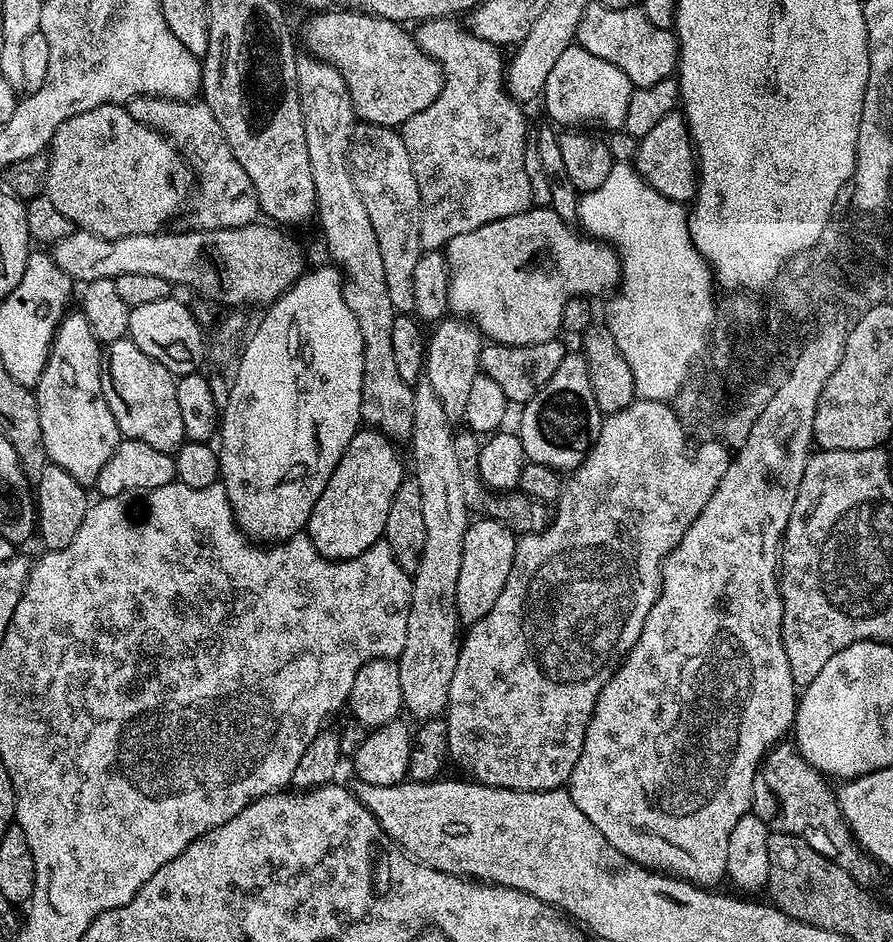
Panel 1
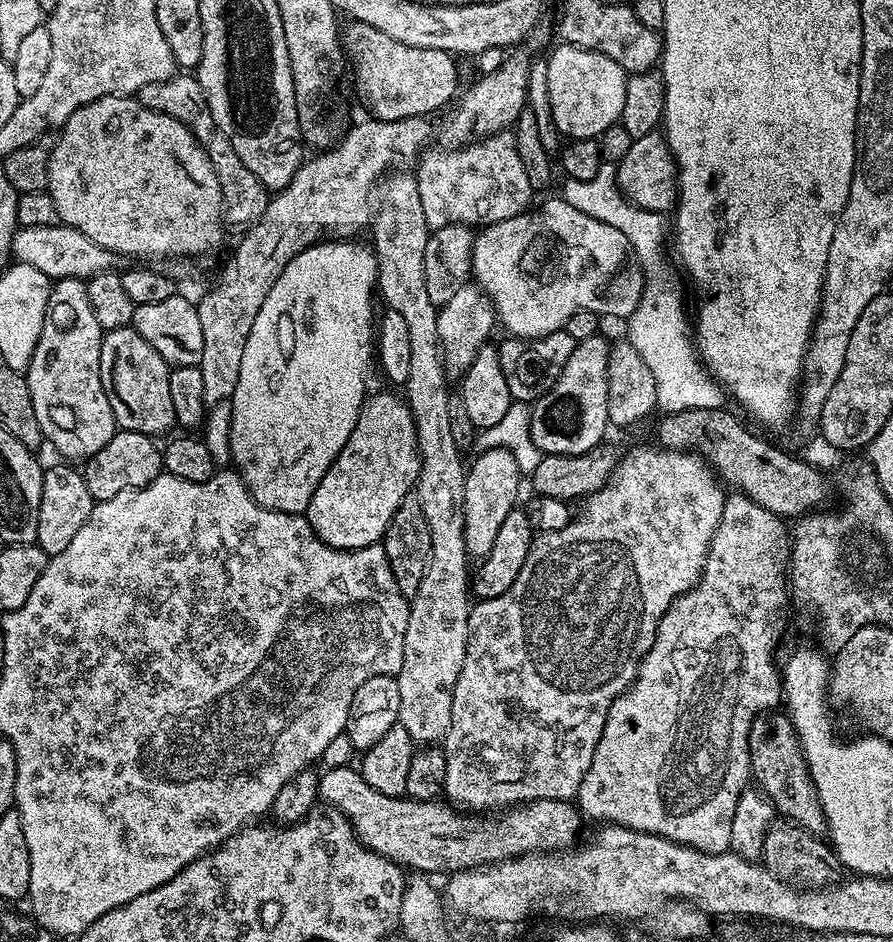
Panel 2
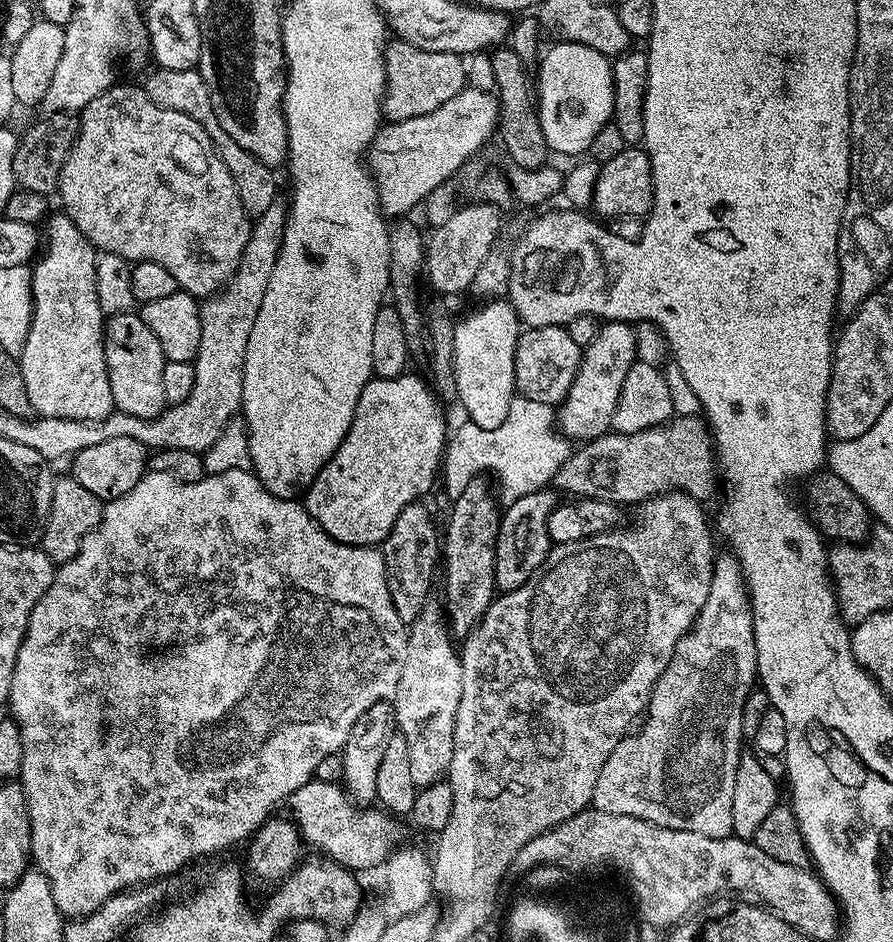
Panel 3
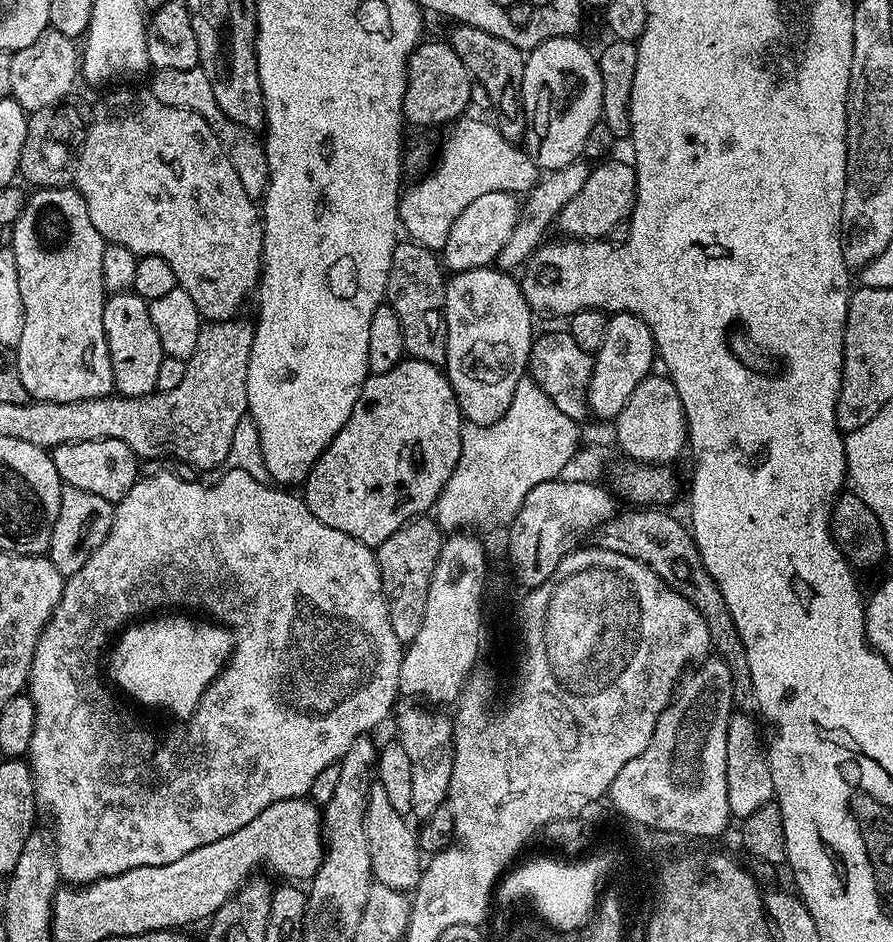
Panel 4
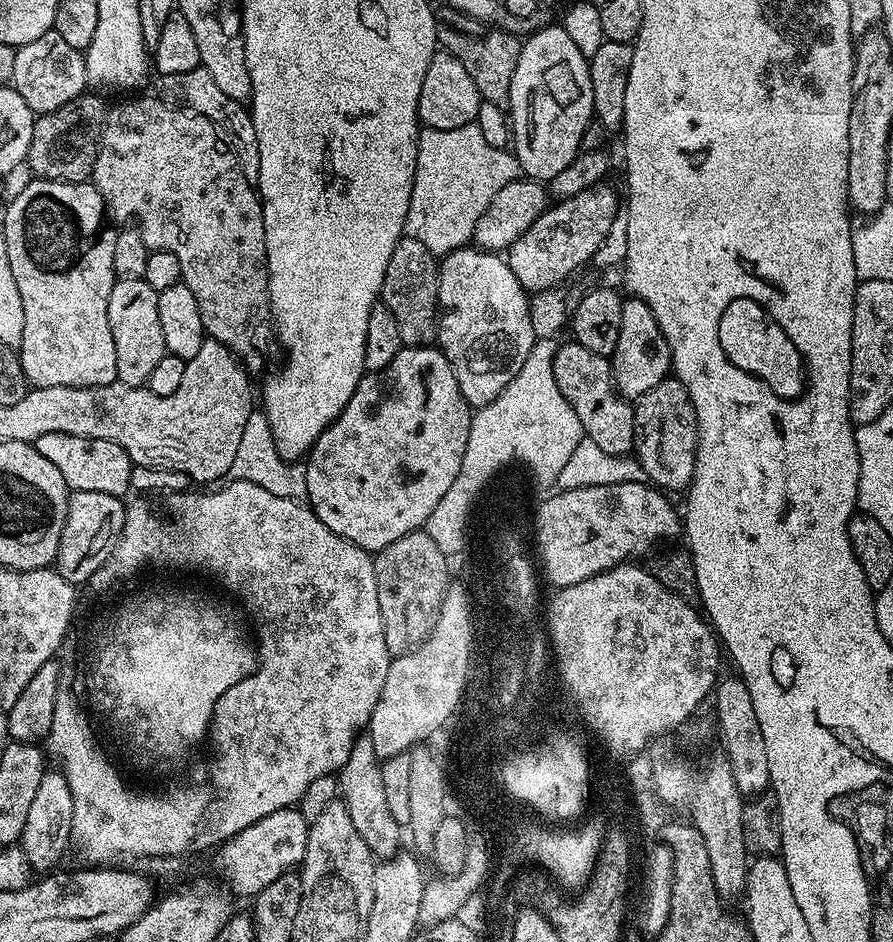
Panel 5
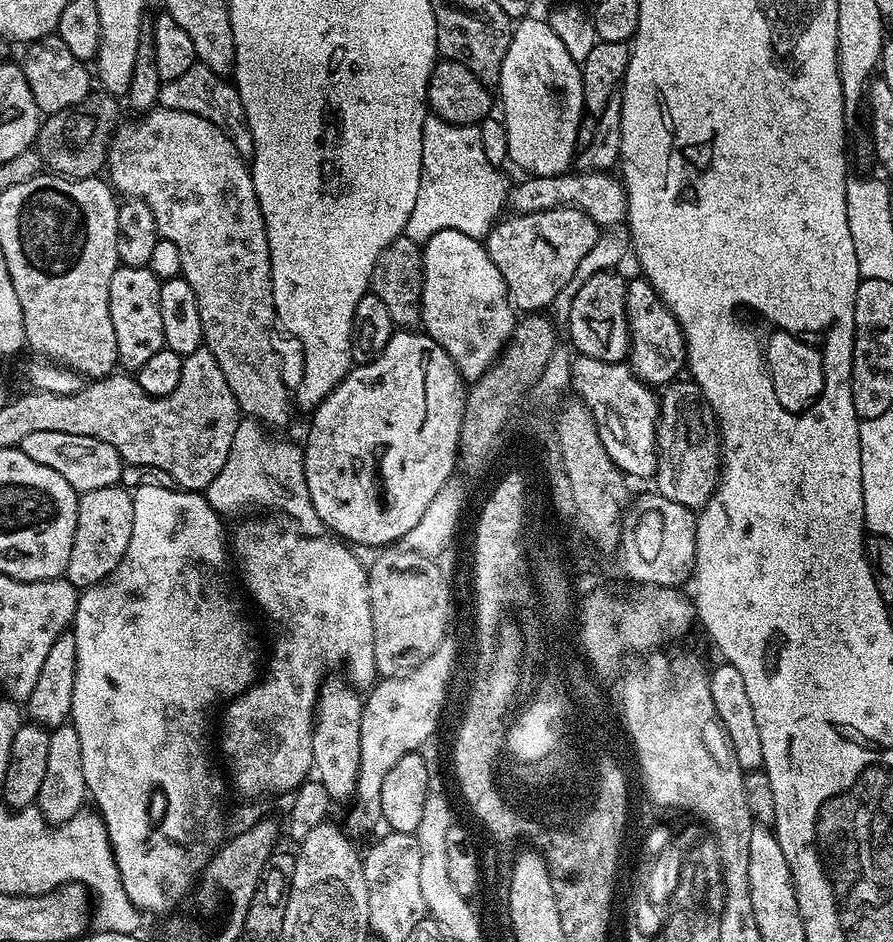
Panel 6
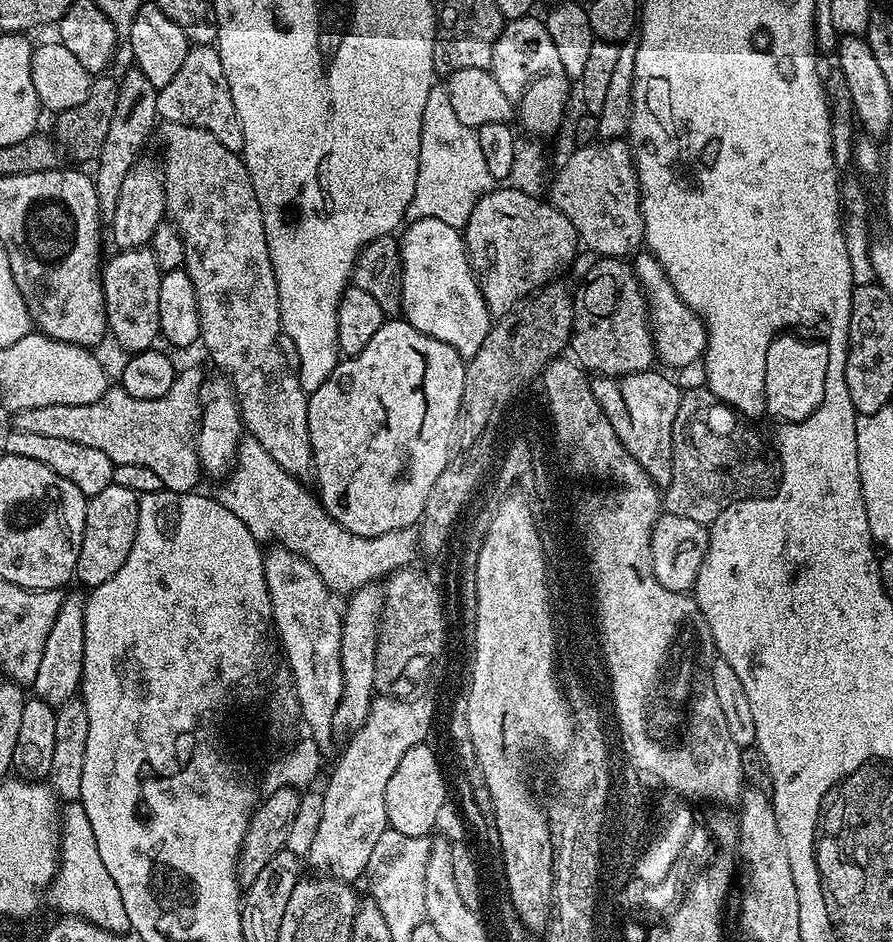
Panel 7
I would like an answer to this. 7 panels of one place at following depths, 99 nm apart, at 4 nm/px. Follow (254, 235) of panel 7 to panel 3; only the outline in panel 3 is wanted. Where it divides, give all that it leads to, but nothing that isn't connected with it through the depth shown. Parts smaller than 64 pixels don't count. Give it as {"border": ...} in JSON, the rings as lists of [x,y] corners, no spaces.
{"border":[[[117,83],[107,88],[94,102],[90,102],[82,109],[78,116],[80,122],[80,133],[76,135],[74,146],[62,166],[60,175],[60,186],[58,197],[64,203],[63,215],[68,216],[82,230],[82,234],[92,243],[92,247],[100,252],[118,254],[130,262],[145,260],[146,262],[158,262],[165,270],[174,274],[174,282],[177,289],[183,290],[197,298],[215,296],[232,279],[233,274],[238,270],[238,262],[242,258],[242,250],[246,250],[246,242],[252,233],[253,221],[250,219],[247,210],[242,206],[242,198],[238,198],[238,186],[234,186],[234,178],[230,170],[226,170],[226,162],[216,152],[210,134],[190,114],[178,110],[166,110],[154,102],[144,93],[143,87],[132,84]]]}

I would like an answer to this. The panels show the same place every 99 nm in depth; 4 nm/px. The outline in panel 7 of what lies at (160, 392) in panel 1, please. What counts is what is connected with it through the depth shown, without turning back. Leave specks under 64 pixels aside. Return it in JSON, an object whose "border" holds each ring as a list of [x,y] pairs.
{"border":[[[151,247],[126,248],[115,254],[117,256],[112,256],[109,260],[107,257],[100,277],[104,287],[104,309],[108,319],[108,332],[116,339],[118,347],[125,348],[125,353],[144,352],[161,339],[160,319],[158,318],[158,286],[162,273],[158,262],[154,262]]]}

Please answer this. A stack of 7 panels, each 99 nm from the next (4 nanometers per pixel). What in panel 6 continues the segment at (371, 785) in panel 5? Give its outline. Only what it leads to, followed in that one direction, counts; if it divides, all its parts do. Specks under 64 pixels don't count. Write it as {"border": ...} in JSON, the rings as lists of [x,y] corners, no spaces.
{"border":[[[325,679],[320,686],[320,697],[316,700],[316,718],[312,721],[312,766],[315,779],[326,786],[326,794],[334,802],[351,801],[356,795],[358,782],[358,758],[362,754],[360,731],[362,730],[362,696],[345,680]]]}

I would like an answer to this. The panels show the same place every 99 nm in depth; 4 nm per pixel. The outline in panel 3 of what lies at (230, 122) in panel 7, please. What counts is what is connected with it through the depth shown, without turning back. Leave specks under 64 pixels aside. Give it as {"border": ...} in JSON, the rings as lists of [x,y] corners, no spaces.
{"border":[[[156,68],[149,74],[148,81],[143,81],[142,87],[150,102],[166,110],[178,110],[190,114],[190,118],[194,118],[194,122],[201,124],[206,134],[210,134],[216,152],[222,158],[222,162],[226,162],[226,170],[230,170],[234,178],[234,186],[238,186],[238,198],[242,198],[242,206],[247,210],[249,217],[255,218],[266,214],[266,210],[270,210],[270,206],[277,203],[276,176],[272,173],[275,171],[269,165],[263,164],[254,154],[250,154],[250,150],[242,150],[242,146],[238,146],[238,142],[234,142],[234,138],[230,138],[230,134],[222,130],[218,118],[214,118],[214,110],[210,106],[210,90],[200,71],[196,68],[190,70]]]}

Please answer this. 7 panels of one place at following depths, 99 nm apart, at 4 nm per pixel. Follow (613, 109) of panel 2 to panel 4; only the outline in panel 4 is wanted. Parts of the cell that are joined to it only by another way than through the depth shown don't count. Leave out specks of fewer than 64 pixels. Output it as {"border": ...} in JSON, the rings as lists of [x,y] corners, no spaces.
{"border":[[[575,36],[550,38],[535,50],[527,53],[522,74],[520,103],[524,105],[523,147],[534,163],[544,172],[553,172],[562,166],[570,166],[584,155],[586,137],[602,117],[602,78],[598,74],[597,57]]]}

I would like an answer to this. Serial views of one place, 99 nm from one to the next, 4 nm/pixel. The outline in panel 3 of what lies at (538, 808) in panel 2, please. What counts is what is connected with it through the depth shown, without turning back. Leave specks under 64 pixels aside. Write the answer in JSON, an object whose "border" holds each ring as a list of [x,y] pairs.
{"border":[[[310,779],[288,796],[286,808],[292,811],[291,823],[305,845],[313,844],[320,851],[317,853],[349,870],[379,869],[403,841],[397,817],[376,806],[357,806],[339,783]]]}

